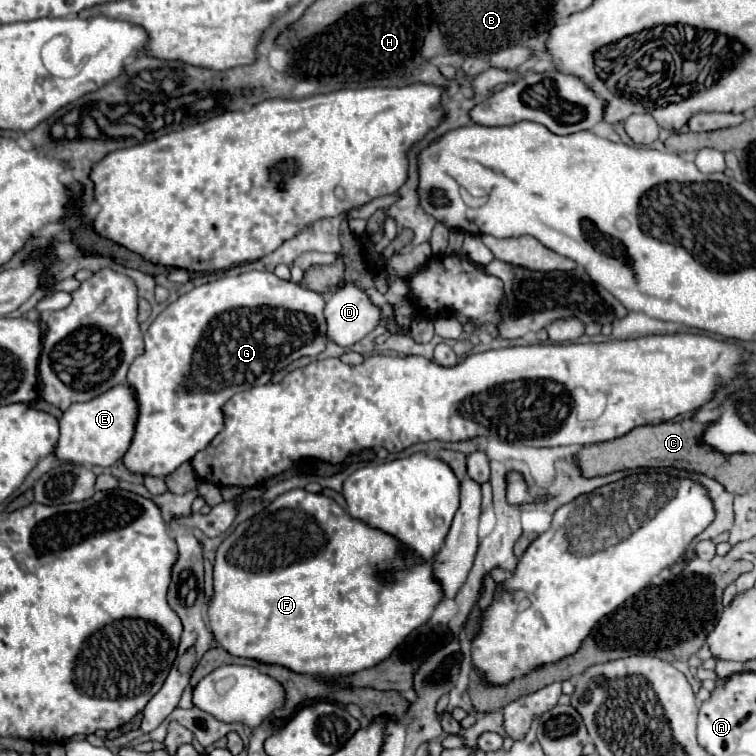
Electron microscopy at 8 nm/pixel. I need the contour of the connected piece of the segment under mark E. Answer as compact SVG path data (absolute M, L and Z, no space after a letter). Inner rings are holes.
M124 383L118 387L108 389L108 393L102 393L100 397L94 397L86 403L72 403L60 417L60 437L54 447L56 459L78 463L78 465L98 465L98 467L110 467L122 455L126 453L134 423L136 423L136 399L132 389L128 389Z

